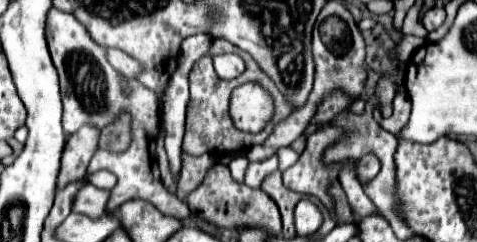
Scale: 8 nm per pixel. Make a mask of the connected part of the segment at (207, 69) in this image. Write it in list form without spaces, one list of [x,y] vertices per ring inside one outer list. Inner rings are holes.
[[[217,39],[213,41],[213,47],[211,47],[211,55],[203,57],[191,71],[189,75],[189,89],[191,89],[191,99],[189,99],[189,105],[187,105],[187,127],[185,127],[185,139],[183,139],[183,149],[191,155],[201,155],[201,153],[211,153],[215,157],[219,155],[225,155],[229,151],[245,151],[249,149],[251,145],[257,145],[261,141],[265,141],[269,137],[269,133],[273,131],[273,125],[281,119],[285,119],[289,113],[291,113],[291,107],[285,107],[285,99],[281,99],[281,93],[277,91],[277,87],[273,87],[273,83],[269,83],[269,79],[265,79],[265,75],[261,75],[261,69],[257,67],[257,63],[253,63],[253,59],[249,59],[249,53],[233,47],[231,43],[227,43],[225,39]],[[221,53],[235,53],[239,55],[243,61],[245,61],[245,71],[235,77],[235,79],[221,79],[217,73],[215,73],[215,67],[213,67],[213,61],[211,57],[213,55],[221,55]],[[243,83],[257,83],[261,85],[263,89],[267,89],[275,101],[275,113],[271,117],[271,121],[265,125],[263,131],[259,133],[247,133],[247,131],[241,131],[235,127],[233,119],[231,119],[231,113],[229,113],[229,105],[231,105],[231,93],[235,87],[243,85]]]

